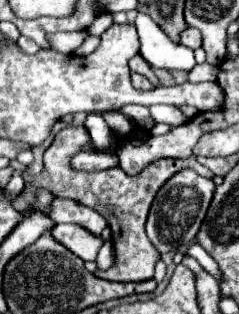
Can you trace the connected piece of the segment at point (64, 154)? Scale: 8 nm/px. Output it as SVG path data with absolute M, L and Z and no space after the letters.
M72 125L72 127L62 129L54 137L52 145L46 149L44 171L40 175L32 177L32 187L46 189L54 197L78 201L78 203L82 203L82 205L86 205L106 217L108 227L112 229L112 245L116 249L116 263L108 271L96 271L94 273L96 277L106 279L106 281L146 281L146 279L152 279L154 277L154 263L160 259L160 253L148 241L146 231L144 231L144 223L146 223L148 209L150 209L160 185L164 185L164 181L168 181L168 177L176 175L180 169L194 169L198 175L208 177L208 179L212 179L214 173L210 169L206 169L204 165L196 163L194 157L154 161L136 177L128 177L120 167L114 167L108 171L94 171L94 173L74 171L70 167L72 157L90 141L92 139L90 139L86 127Z

